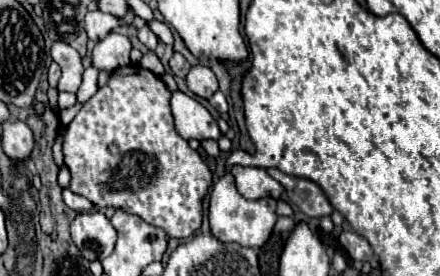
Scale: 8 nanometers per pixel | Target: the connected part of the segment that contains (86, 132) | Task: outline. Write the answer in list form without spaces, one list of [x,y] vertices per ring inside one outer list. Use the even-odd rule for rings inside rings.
[[[139,65],[115,69],[107,83],[81,105],[75,119],[65,127],[63,157],[71,173],[69,189],[75,195],[89,199],[95,207],[115,207],[135,213],[149,225],[163,229],[167,237],[183,239],[201,227],[203,197],[213,183],[213,175],[201,155],[175,131],[169,97],[171,91],[155,73]]]

